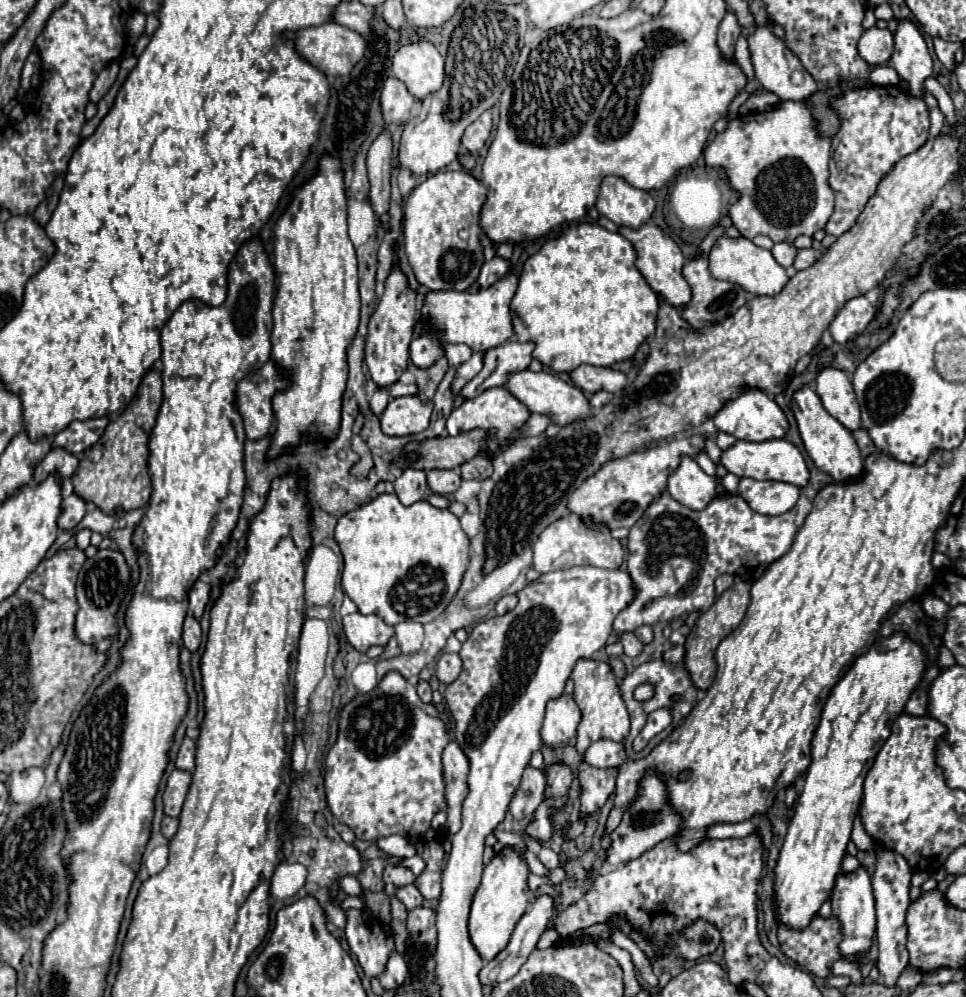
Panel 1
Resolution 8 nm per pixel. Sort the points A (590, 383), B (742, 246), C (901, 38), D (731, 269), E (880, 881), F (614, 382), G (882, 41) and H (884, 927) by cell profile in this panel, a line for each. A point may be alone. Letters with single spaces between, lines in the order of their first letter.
A F
B D
C
E H
G

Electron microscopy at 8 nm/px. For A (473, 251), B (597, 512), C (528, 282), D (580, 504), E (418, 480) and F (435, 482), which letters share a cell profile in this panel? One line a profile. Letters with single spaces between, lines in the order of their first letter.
A
B D
C
E
F

